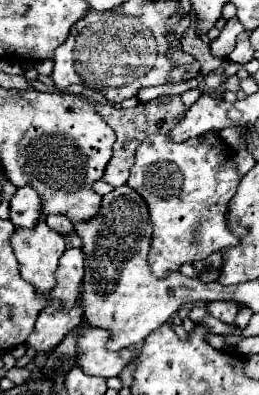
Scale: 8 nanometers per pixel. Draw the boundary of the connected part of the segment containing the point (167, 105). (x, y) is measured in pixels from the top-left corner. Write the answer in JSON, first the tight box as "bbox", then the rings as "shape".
{"bbox":[96,96,184,186],"shape":[[[160,96],[156,100],[150,100],[150,102],[140,102],[136,104],[134,108],[114,108],[112,104],[96,104],[98,112],[102,114],[102,118],[106,120],[106,124],[116,132],[116,142],[114,142],[114,154],[112,154],[112,160],[108,162],[106,166],[106,172],[104,172],[104,182],[112,184],[112,186],[124,186],[126,180],[128,180],[128,174],[130,174],[130,168],[134,166],[134,152],[136,148],[142,144],[142,140],[150,134],[166,134],[170,132],[180,120],[176,120],[178,114],[184,112],[184,104],[180,100],[180,96]]]}

